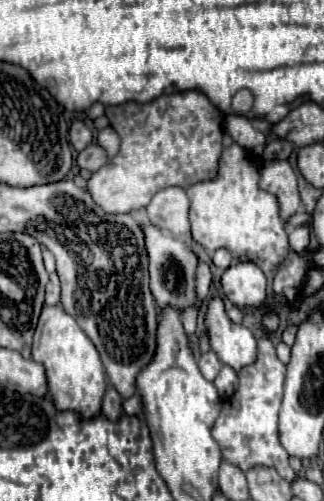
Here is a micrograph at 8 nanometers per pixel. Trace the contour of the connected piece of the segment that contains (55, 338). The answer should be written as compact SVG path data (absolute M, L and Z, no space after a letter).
M60 303L42 307L40 321L34 331L32 359L46 367L50 395L58 409L72 409L84 417L96 417L100 413L102 397L106 391L106 375L100 355L92 341L78 327L74 317L68 315Z

